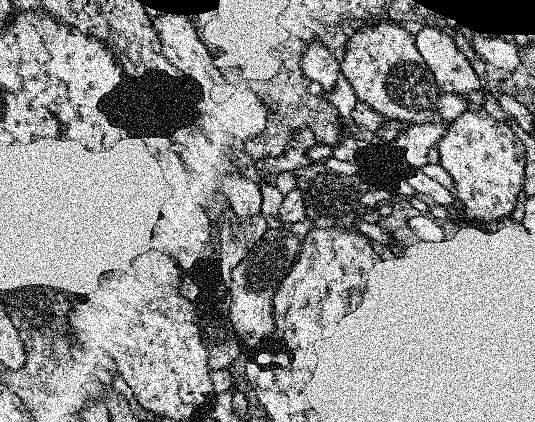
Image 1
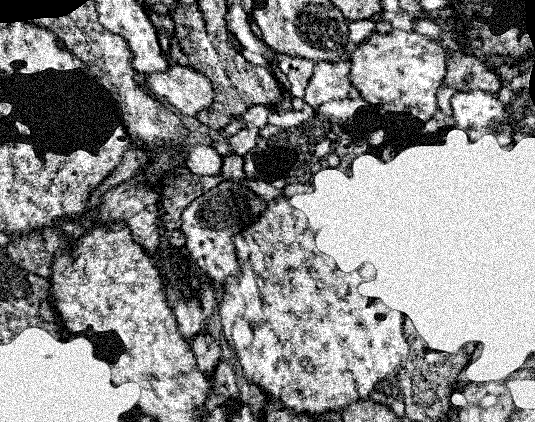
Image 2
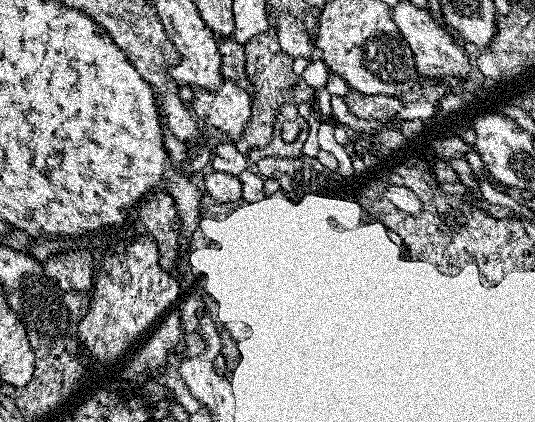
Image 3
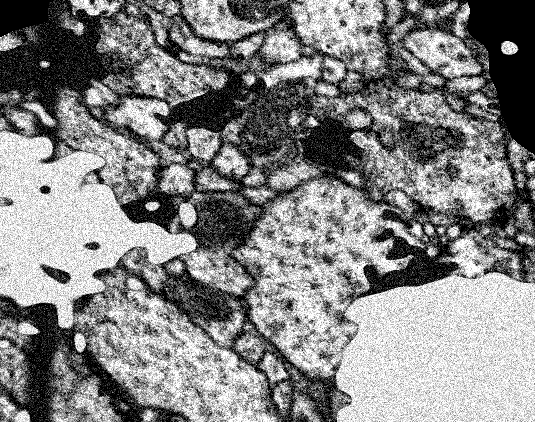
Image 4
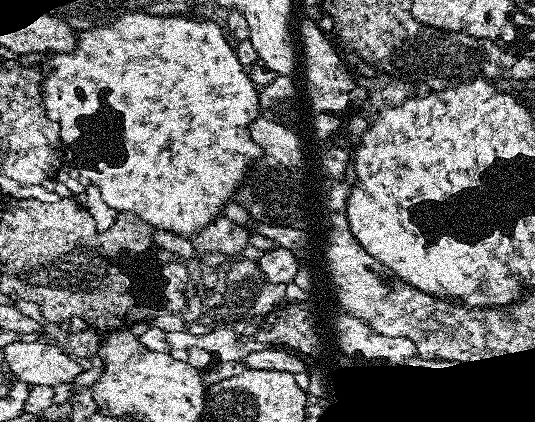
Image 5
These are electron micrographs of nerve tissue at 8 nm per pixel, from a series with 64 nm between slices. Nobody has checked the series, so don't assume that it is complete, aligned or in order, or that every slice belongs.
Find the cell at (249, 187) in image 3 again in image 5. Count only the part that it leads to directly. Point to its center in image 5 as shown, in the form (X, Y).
(291, 238)

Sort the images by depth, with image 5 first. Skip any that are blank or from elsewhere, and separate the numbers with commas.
5, 4, 2, 1, 3

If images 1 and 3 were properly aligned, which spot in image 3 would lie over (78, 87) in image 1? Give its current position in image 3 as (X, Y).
(56, 67)

